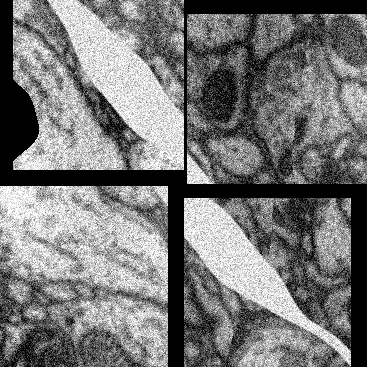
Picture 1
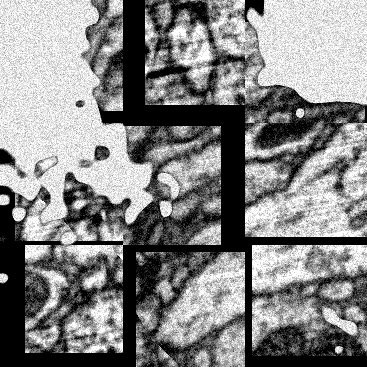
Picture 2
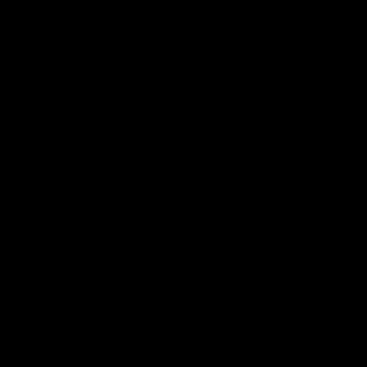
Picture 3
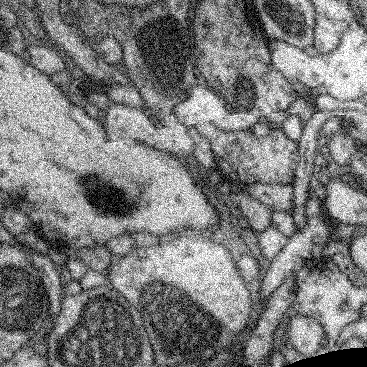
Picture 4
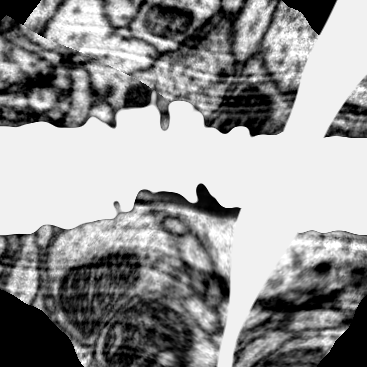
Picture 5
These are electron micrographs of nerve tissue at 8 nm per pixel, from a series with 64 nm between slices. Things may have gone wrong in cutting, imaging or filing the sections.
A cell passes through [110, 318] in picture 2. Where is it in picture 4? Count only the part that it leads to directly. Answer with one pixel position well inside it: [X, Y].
[324, 292]

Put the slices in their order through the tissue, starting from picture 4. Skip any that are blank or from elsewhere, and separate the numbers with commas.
4, 5, 1, 2

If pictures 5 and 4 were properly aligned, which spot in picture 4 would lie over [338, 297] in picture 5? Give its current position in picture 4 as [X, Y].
[26, 224]

